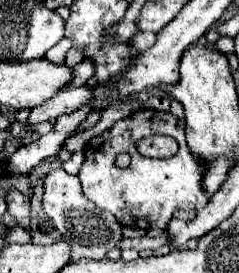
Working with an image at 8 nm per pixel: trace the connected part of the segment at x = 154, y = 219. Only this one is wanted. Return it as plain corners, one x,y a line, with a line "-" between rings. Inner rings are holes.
139,110
123,120
119,120
113,128
103,134
91,138
85,148
85,162
79,172
85,196
97,204
101,210
109,210
115,218
133,228
149,230
161,228
165,230
175,210
199,210
209,202
207,192
203,192
203,168
199,168
199,160
191,156
191,150
185,142
185,124
183,118
175,118
169,112
155,110
-
167,134
179,142
179,152
171,158
143,158
135,144
145,136
-
127,152
131,156
131,164
125,170
115,166
117,154

